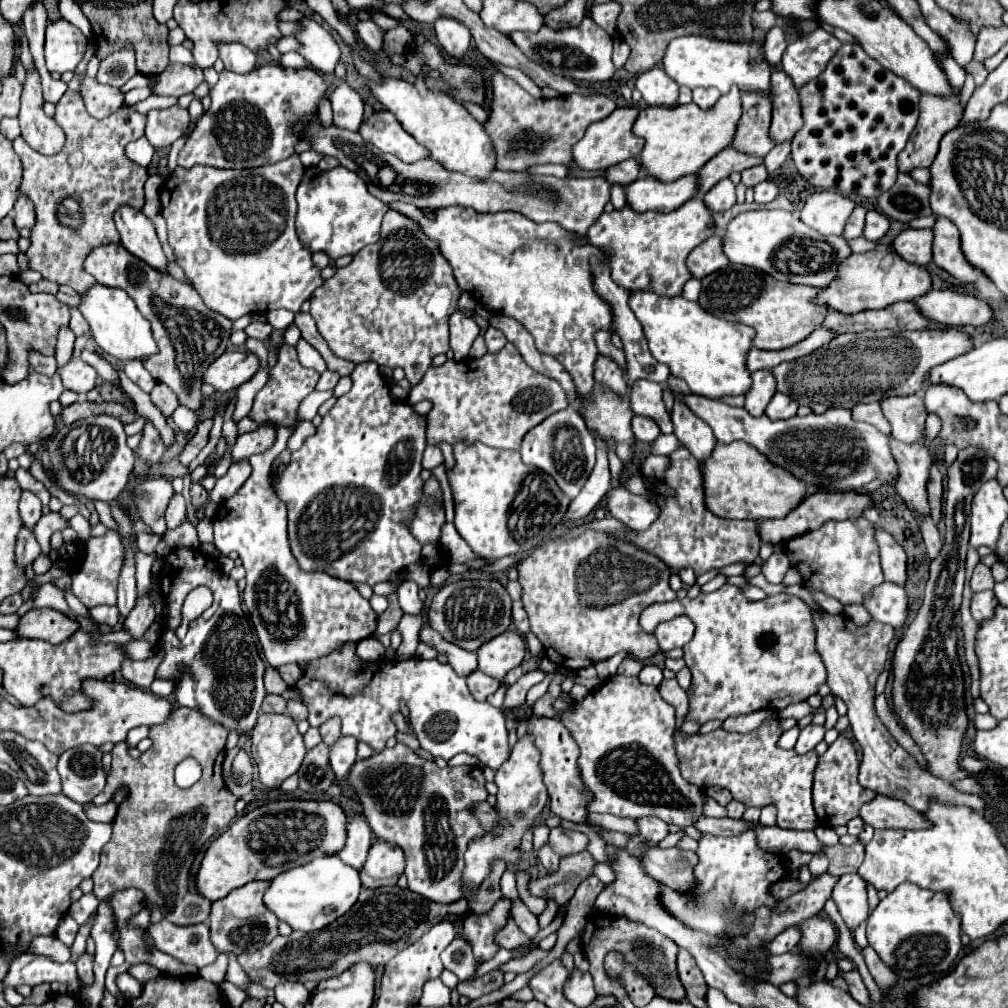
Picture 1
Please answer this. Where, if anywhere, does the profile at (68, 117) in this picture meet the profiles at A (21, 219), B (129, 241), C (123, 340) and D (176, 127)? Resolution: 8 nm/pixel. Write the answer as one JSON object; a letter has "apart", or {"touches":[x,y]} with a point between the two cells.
{"A":{"touches":[32,205]},"B":{"touches":[114,220]},"C":{"touches":[89,289]},"D":{"touches":[144,125]}}

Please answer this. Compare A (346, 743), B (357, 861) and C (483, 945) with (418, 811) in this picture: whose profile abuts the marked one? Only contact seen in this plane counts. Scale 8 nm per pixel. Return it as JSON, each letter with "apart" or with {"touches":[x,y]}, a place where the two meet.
{"A":{"touches":[352,766]},"B":{"touches":[368,823]},"C":{"touches":[488,908]}}

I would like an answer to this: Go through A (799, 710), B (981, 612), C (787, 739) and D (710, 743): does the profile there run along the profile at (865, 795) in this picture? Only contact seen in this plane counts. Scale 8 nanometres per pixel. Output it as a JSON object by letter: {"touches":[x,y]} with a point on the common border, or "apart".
{"A":"apart","B":"apart","C":"apart","D":{"touches":[811,792]}}

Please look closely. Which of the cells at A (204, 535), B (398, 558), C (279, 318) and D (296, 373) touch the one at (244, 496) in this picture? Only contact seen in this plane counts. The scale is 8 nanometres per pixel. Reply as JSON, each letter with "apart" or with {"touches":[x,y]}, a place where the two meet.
{"A":{"touches":[212,532]},"B":{"touches":[291,549]},"C":"apart","D":{"touches":[286,427]}}

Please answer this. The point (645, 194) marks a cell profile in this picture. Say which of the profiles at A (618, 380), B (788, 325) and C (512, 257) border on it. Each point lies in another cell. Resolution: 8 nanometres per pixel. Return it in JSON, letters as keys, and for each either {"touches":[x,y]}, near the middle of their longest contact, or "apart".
{"A":"apart","B":"apart","C":"apart"}

